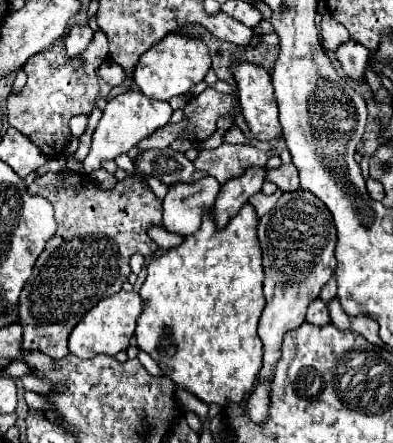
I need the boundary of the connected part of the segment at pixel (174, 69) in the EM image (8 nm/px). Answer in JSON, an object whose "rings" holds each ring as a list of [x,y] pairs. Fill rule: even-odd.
{"rings":[[[169,33],[159,43],[155,43],[149,51],[145,51],[141,55],[141,59],[133,71],[133,81],[143,95],[147,95],[151,99],[159,99],[159,101],[169,101],[171,97],[183,95],[193,85],[201,83],[209,69],[211,69],[211,57],[209,57],[209,49],[203,41],[189,39],[189,37],[183,37],[177,33]]]}

